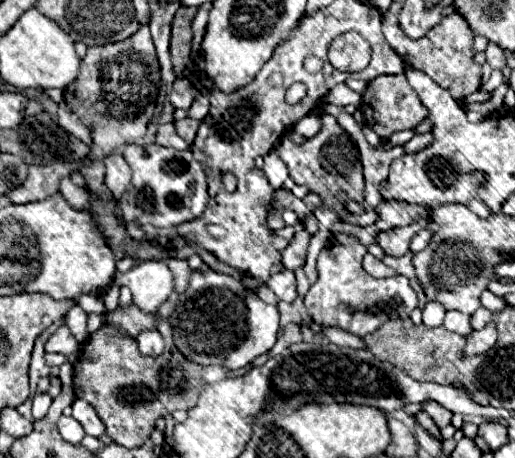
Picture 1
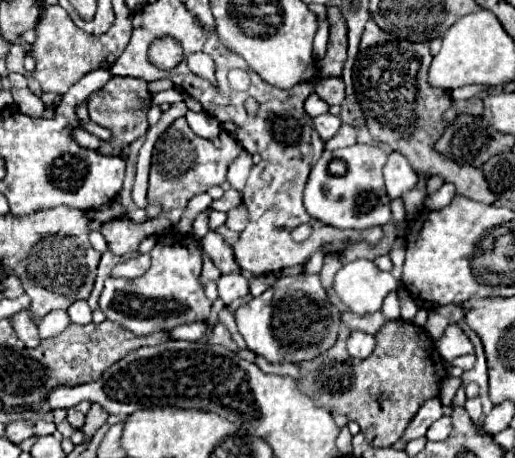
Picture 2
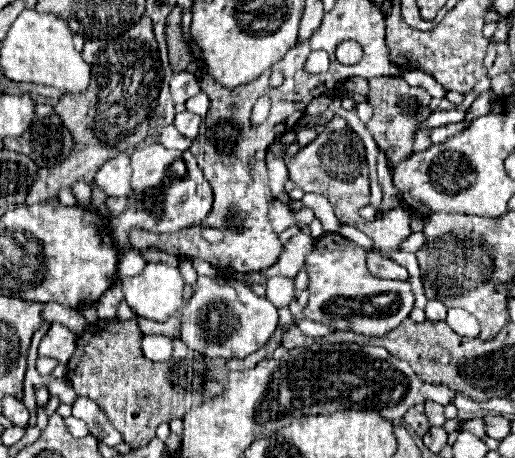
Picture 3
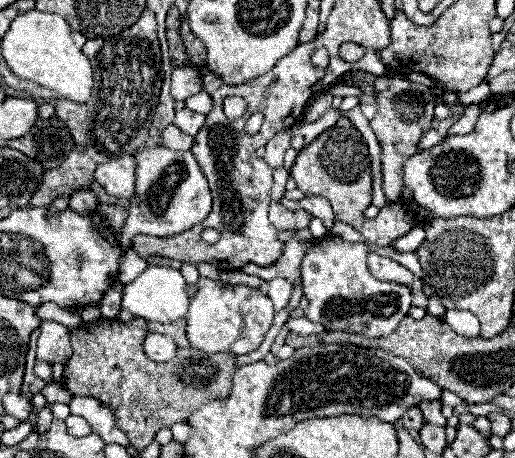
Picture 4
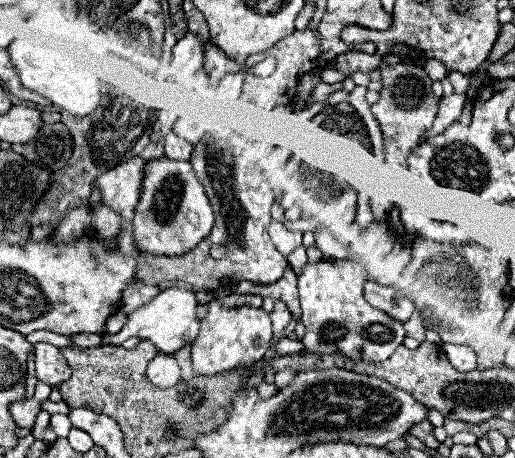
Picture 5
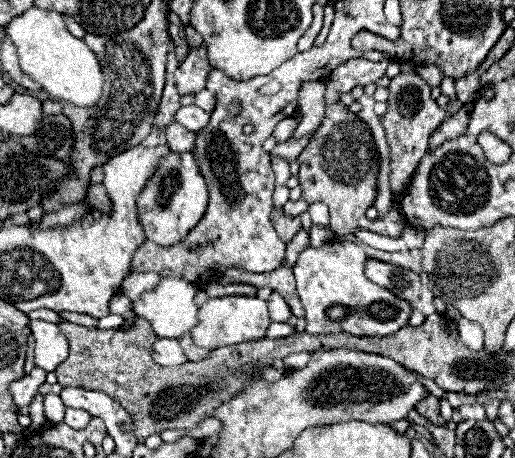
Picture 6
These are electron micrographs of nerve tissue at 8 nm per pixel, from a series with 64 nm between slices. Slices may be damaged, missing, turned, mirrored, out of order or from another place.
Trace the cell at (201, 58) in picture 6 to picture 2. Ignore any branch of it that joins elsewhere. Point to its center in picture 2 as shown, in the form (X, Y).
(331, 91)

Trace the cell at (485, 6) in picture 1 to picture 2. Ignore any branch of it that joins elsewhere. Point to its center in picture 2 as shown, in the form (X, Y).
(22, 14)

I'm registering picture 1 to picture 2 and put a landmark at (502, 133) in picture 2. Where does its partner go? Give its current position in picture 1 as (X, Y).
(12, 133)

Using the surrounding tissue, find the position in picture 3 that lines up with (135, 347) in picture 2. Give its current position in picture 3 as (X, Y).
(379, 347)

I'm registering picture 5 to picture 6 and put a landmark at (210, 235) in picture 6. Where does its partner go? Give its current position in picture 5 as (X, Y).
(217, 245)

